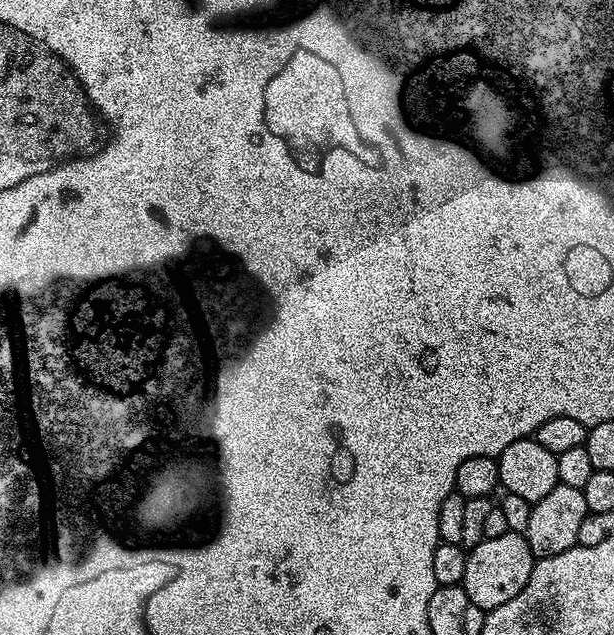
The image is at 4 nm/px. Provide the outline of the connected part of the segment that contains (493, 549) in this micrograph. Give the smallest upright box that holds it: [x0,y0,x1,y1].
[462,531,536,611]

